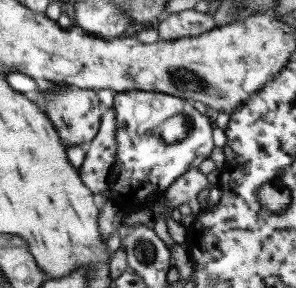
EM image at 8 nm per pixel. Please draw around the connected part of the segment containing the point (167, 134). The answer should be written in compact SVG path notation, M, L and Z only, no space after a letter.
M131 90L128 92L116 92L113 93L114 97L114 121L116 130L114 130L114 139L116 139L116 157L115 161L112 163L108 178L108 200L112 201L118 210L124 214L127 214L129 211L136 211L136 209L147 208L147 204L151 202L155 202L155 194L158 191L166 191L168 189L168 185L176 179L176 177L180 177L182 173L188 171L188 169L196 168L200 163L208 160L208 155L210 154L210 150L214 147L214 143L212 142L212 128L210 126L210 121L208 120L208 115L200 114L188 100L184 100L181 98L173 97L172 95L160 94L157 92L144 92L139 90Z

